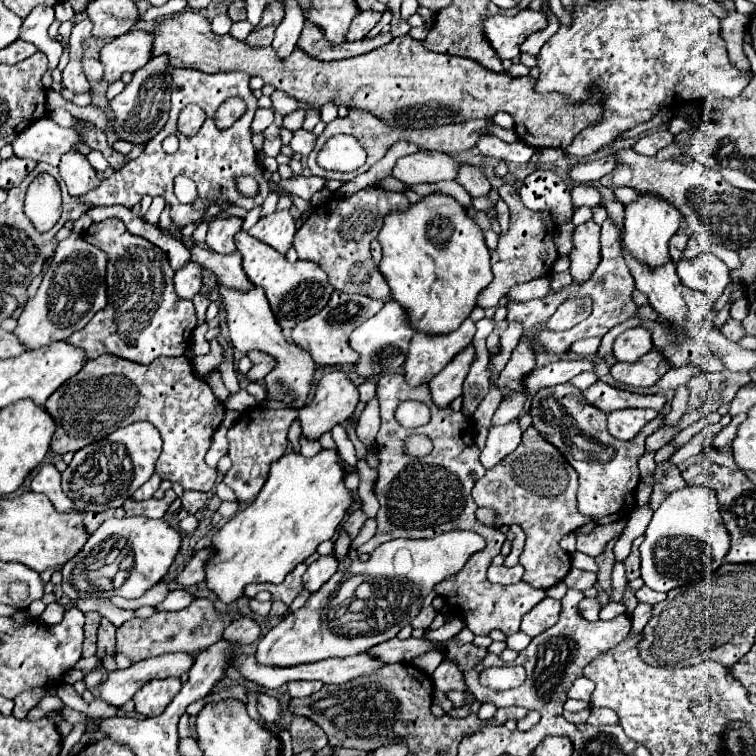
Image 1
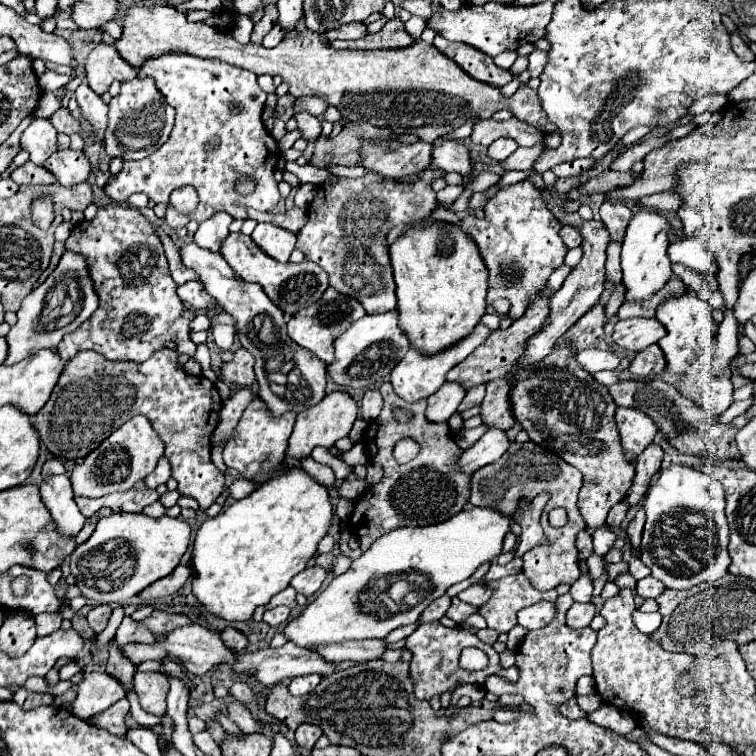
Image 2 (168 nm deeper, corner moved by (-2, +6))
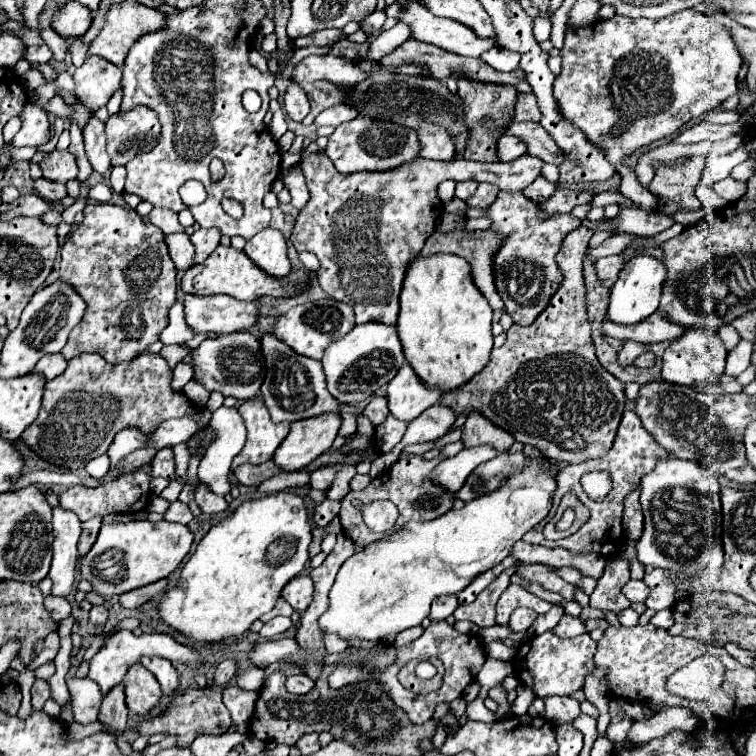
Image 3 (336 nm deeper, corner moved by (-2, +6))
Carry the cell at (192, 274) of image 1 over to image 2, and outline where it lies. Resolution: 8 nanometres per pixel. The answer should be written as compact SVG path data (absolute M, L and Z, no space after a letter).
M195 280L185 282L183 286L179 286L179 288L177 288L177 294L179 294L179 298L181 298L185 304L189 304L189 306L195 308L195 310L207 308L209 302L213 302L213 298L205 292L205 286L203 286L201 282L195 282Z

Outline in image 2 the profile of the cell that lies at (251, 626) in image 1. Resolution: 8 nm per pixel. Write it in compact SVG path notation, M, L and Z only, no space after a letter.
M225 628L225 630L221 632L221 640L223 640L229 648L233 648L233 650L237 650L237 652L245 650L247 644L249 644L247 636L245 636L243 632L235 630L235 628Z

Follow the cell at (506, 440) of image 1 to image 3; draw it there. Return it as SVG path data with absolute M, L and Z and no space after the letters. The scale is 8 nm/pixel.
M475 446L473 450L461 450L457 456L441 460L431 474L427 476L433 484L443 488L445 492L457 492L467 476L485 460L495 458L497 452L489 450L487 446Z

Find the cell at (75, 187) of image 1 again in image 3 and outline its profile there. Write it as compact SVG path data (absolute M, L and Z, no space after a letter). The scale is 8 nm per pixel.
M53 150L39 162L39 168L43 172L43 178L53 182L69 182L77 176L75 156L67 150Z

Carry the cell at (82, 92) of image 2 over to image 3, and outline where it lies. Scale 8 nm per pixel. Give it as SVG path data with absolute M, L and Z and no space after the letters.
M89 118L89 124L83 128L85 152L95 172L105 174L111 168L109 156L105 152L105 124L97 118Z

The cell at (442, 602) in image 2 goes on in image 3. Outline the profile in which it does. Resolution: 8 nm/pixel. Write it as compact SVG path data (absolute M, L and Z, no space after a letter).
M441 596L441 598L437 598L437 600L433 602L429 618L431 618L431 620L445 620L447 616L451 616L451 614L455 612L457 606L459 606L457 596Z

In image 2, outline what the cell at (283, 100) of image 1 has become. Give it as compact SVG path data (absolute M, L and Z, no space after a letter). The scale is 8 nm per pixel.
M303 96L303 98L297 98L293 104L295 114L299 110L303 110L303 112L309 112L313 116L321 116L325 108L327 108L327 102L323 98L317 98L317 96Z

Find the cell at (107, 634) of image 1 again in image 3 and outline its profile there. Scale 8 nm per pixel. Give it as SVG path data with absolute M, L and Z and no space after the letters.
M115 686L107 698L103 698L101 710L99 710L99 718L103 724L103 732L109 734L121 734L125 730L127 724L127 706L125 706L125 694L123 694L123 686Z

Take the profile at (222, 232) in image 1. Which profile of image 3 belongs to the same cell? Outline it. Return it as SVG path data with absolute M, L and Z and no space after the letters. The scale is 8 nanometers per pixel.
M197 230L191 234L191 244L195 246L195 258L193 264L201 264L207 260L207 256L219 246L219 238L221 234L217 234L217 230Z

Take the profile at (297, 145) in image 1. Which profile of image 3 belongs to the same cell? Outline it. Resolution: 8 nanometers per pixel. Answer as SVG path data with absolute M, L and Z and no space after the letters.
M291 82L287 86L283 108L285 108L287 116L295 122L301 122L309 114L309 98L307 98L307 94L303 92L303 88L299 84Z

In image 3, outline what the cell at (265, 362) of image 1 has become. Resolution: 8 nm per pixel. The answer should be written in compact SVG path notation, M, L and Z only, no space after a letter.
M233 332L203 340L193 352L193 380L207 388L207 392L221 392L237 400L249 400L259 394L265 380L265 358L261 352L261 338L249 332Z

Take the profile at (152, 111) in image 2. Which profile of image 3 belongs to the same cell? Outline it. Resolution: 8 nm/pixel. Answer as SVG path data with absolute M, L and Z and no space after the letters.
M133 108L129 114L113 114L105 124L107 152L113 166L125 166L133 154L151 150L157 144L161 126L149 108Z

